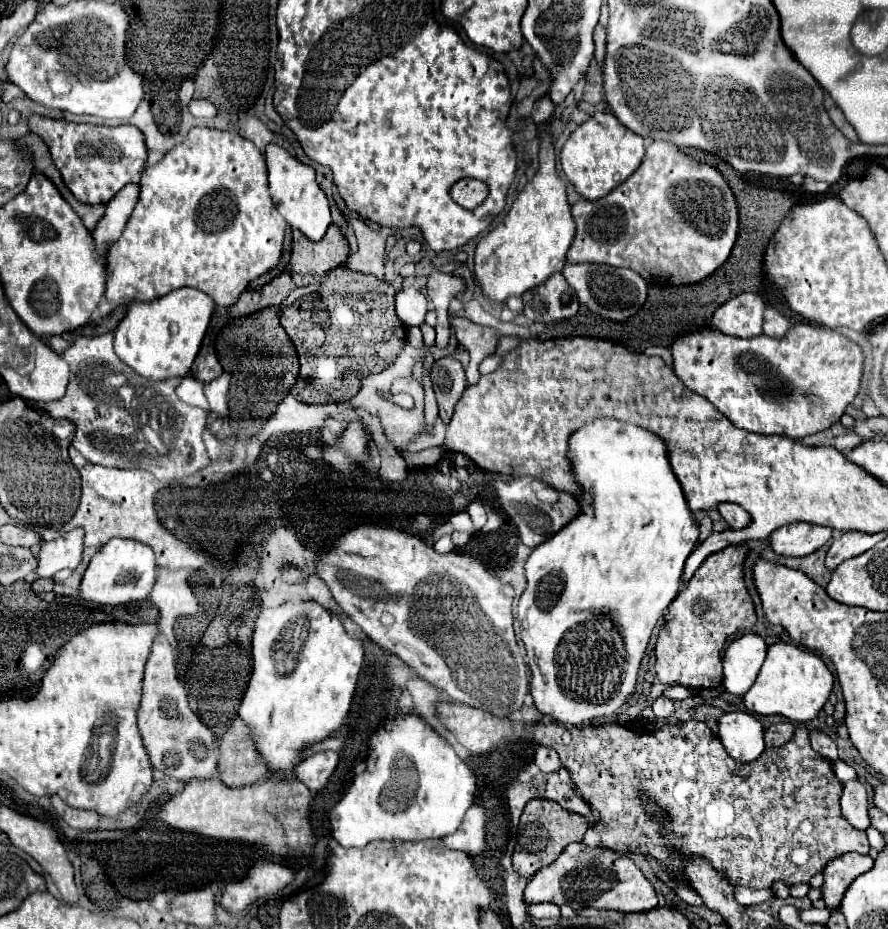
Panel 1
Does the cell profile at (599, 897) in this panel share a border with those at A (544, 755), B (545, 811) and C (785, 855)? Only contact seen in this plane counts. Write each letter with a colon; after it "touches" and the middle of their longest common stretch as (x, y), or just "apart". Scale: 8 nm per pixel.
A: apart
B: touches (557, 857)
C: touches (612, 850)

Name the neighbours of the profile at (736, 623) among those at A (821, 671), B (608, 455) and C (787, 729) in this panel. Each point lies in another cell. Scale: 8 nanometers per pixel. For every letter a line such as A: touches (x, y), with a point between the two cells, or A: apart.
A: apart
B: touches (669, 604)
C: apart

